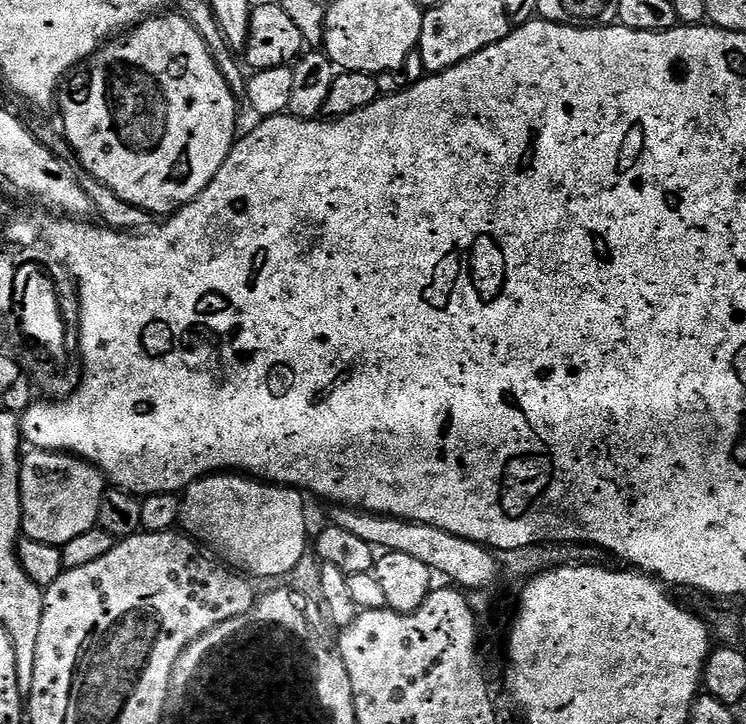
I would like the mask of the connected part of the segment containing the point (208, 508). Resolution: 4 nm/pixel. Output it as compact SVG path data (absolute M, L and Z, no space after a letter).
M216 474L196 480L184 489L180 501L180 524L183 531L201 545L209 549L221 548L228 555L227 563L245 573L254 576L284 574L294 569L310 548L304 499L303 491L270 484L259 478Z

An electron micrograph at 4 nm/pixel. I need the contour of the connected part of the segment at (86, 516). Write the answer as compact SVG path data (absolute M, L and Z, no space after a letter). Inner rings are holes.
M28 450L20 458L20 495L24 498L23 535L34 542L63 549L78 534L97 527L106 491L106 477L95 464L67 452Z

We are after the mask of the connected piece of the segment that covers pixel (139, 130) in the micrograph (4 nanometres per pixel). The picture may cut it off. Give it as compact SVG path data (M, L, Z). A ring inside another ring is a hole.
M153 14L127 29L123 34L109 39L107 44L101 44L96 53L89 56L82 66L77 67L67 77L58 96L58 108L60 104L60 112L64 115L62 131L68 145L72 148L75 159L77 161L80 159L80 164L84 167L83 171L87 175L93 176L95 180L101 180L103 184L110 186L110 190L114 190L114 194L118 194L118 198L122 198L128 204L141 208L144 212L151 212L160 218L167 217L184 204L189 204L194 198L198 198L198 194L202 194L202 190L206 190L206 186L210 186L214 174L218 174L218 170L222 170L222 162L226 162L232 145L238 139L236 100L232 97L234 88L227 84L226 78L219 72L206 42L187 16L184 14L179 14L179 16L164 15Z

